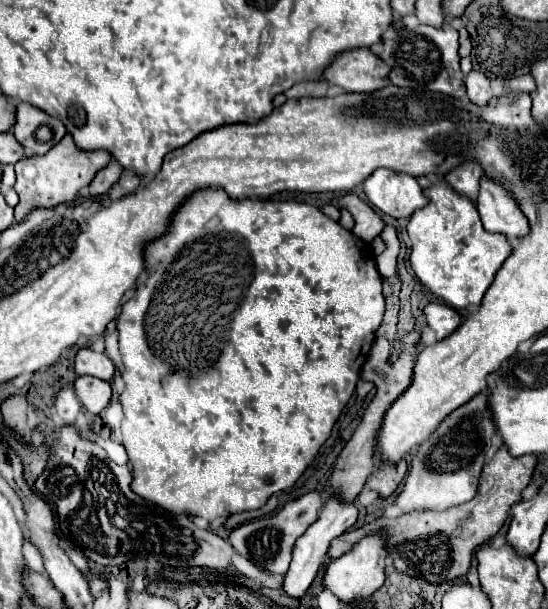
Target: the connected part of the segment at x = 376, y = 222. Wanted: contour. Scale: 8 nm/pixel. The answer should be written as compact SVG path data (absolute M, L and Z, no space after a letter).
M346 194L346 196L340 196L338 198L338 206L340 208L346 208L354 220L356 220L356 226L352 228L352 232L364 240L364 242L372 242L384 228L384 222L382 218L366 204L362 202L356 194Z

